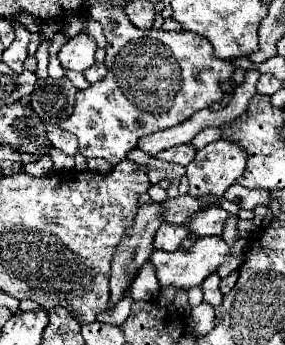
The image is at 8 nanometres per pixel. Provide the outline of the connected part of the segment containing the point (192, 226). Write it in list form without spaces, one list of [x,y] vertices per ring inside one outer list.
[[[209,206],[193,214],[193,218],[185,224],[195,236],[221,236],[225,228],[225,220],[229,214],[221,206]]]

